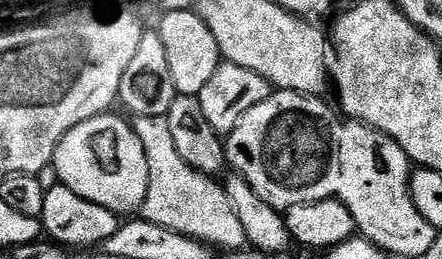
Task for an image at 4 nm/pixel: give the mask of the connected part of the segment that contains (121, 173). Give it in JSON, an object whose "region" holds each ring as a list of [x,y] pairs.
{"region":[[[104,112],[87,119],[86,122],[76,122],[73,129],[68,130],[55,146],[54,170],[59,177],[56,179],[62,185],[93,204],[101,204],[101,208],[113,211],[116,216],[124,216],[130,210],[138,211],[146,196],[147,166],[141,140],[136,136],[132,123],[127,118],[118,118],[115,112]]]}

